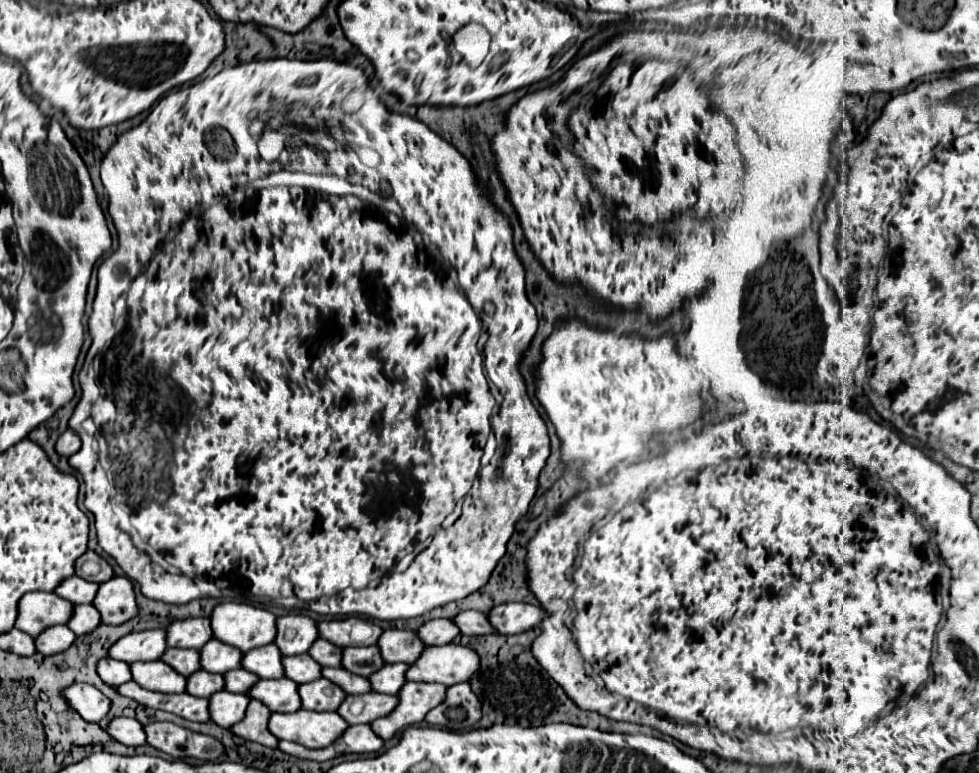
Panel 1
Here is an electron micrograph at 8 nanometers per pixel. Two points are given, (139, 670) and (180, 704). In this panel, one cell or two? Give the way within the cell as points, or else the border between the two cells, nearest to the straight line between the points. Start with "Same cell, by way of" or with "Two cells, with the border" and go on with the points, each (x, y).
Two cells, with the border (131, 680), (136, 681), (136, 683), (139, 683), (142, 687), (145, 687), (150, 691), (157, 691), (160, 693), (169, 694), (182, 694), (187, 692)

